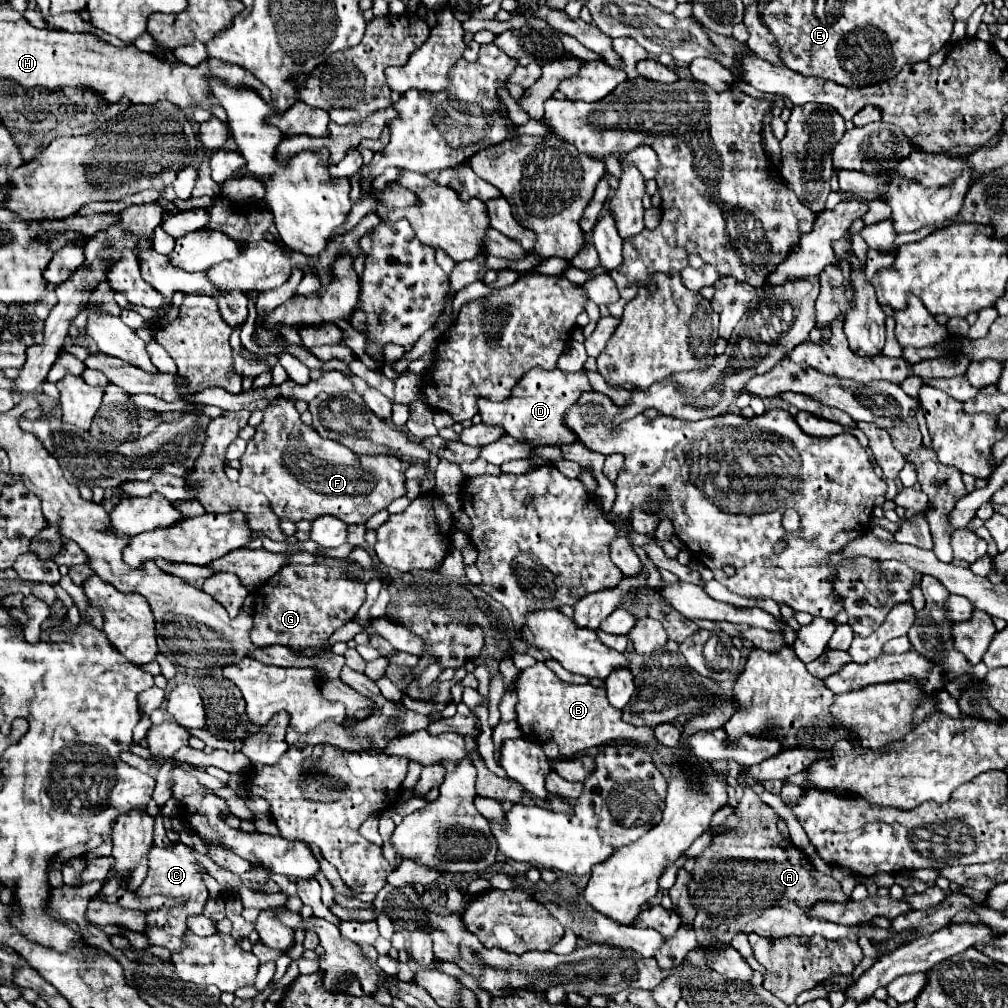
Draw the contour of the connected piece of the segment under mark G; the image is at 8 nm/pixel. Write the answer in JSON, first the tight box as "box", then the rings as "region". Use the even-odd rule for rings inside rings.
{"box":[250,564,366,650],"region":[[[290,564],[258,590],[250,640],[258,648],[274,644],[284,644],[292,650],[318,646],[326,642],[336,628],[350,622],[364,600],[366,586],[360,582],[360,578],[350,576],[346,568],[326,564]]]}

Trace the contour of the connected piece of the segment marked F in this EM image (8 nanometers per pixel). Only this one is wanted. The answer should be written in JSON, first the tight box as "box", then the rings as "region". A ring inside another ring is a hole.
{"box":[240,396,408,524],"region":[[[278,396],[268,408],[262,412],[262,422],[256,426],[256,434],[250,438],[246,452],[242,454],[240,462],[240,484],[256,488],[264,492],[272,504],[272,510],[278,518],[288,518],[292,522],[300,520],[314,520],[316,516],[336,516],[346,524],[364,524],[372,514],[384,510],[392,500],[406,494],[406,476],[408,462],[390,456],[390,454],[368,454],[364,456],[364,464],[360,456],[354,454],[350,448],[322,438],[312,426],[300,422],[300,414],[294,408],[294,402],[288,398]]]}

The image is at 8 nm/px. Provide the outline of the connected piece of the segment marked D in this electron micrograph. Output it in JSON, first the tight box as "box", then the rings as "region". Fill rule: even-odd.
{"box":[480,368,590,446],"region":[[[532,368],[530,372],[524,374],[520,384],[512,388],[512,396],[508,396],[508,400],[504,402],[480,400],[480,416],[482,422],[490,426],[500,426],[512,438],[530,442],[532,446],[544,446],[544,444],[562,446],[578,440],[576,432],[566,426],[566,414],[578,402],[578,398],[588,390],[590,390],[588,376],[584,370],[562,372],[558,368],[554,370]]]}

